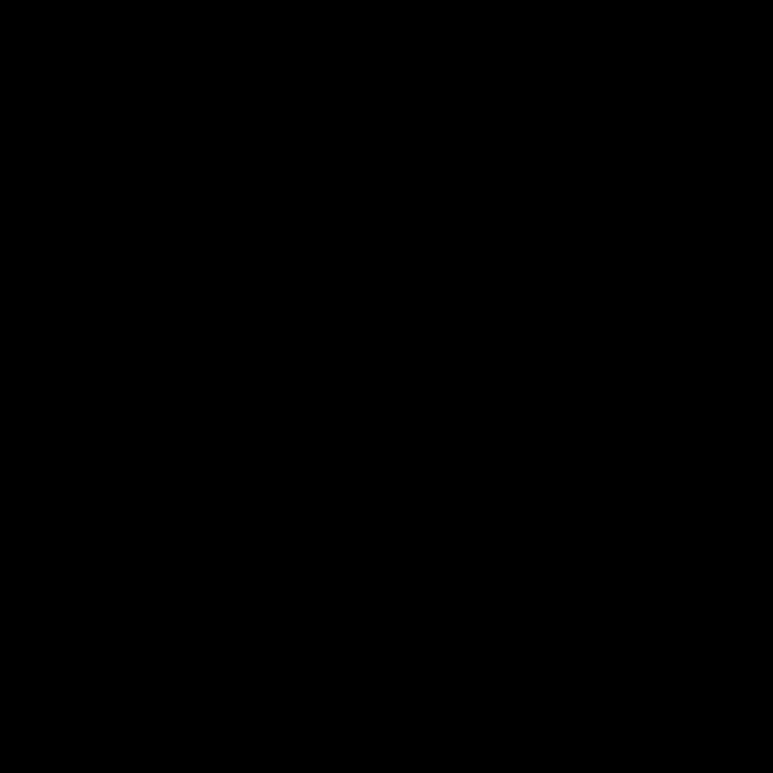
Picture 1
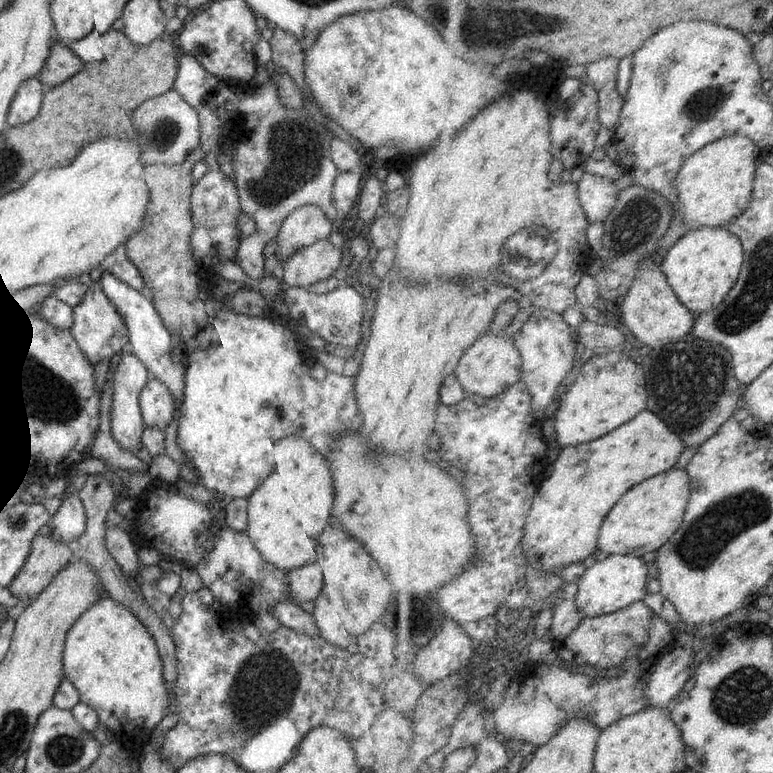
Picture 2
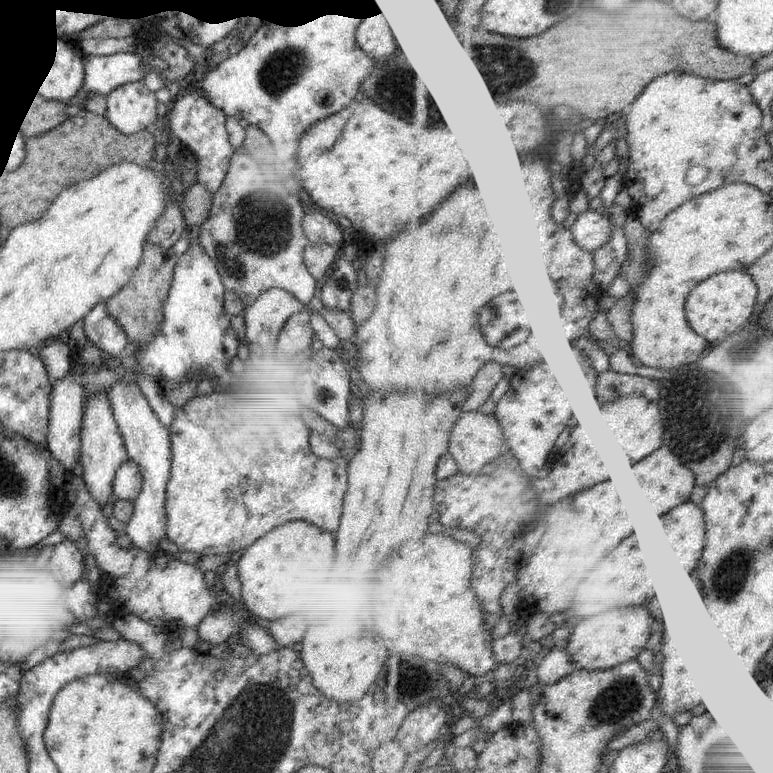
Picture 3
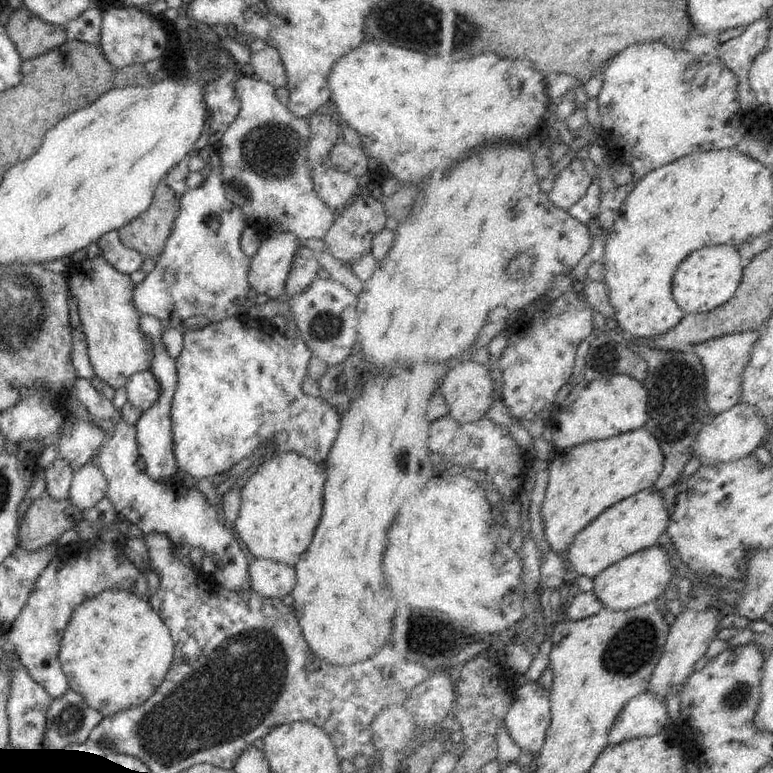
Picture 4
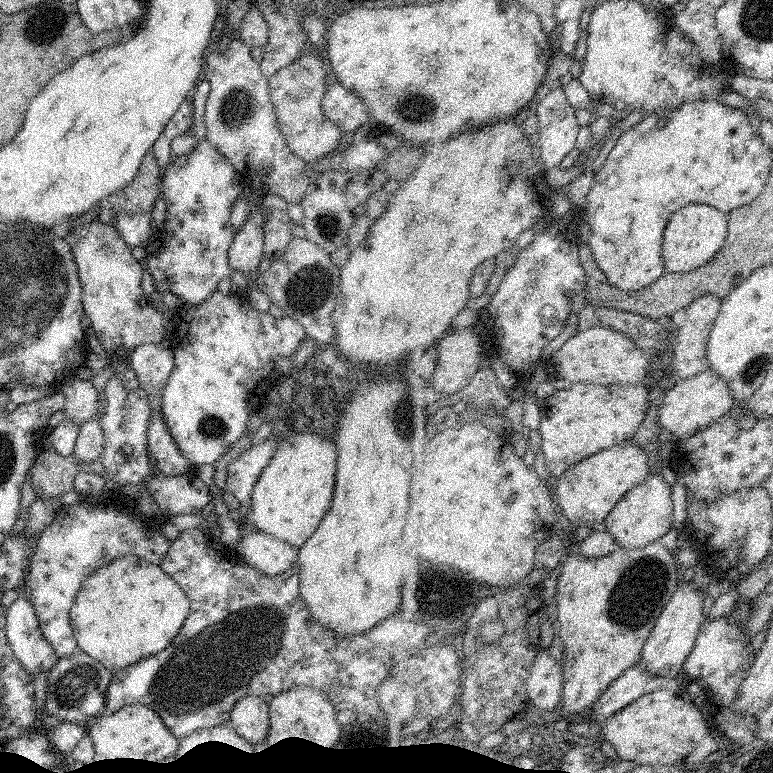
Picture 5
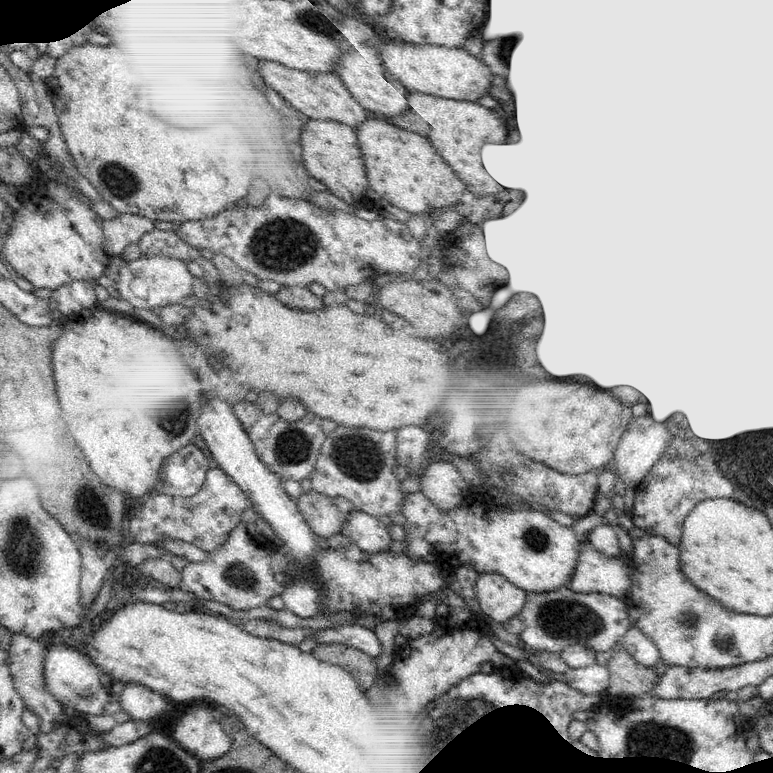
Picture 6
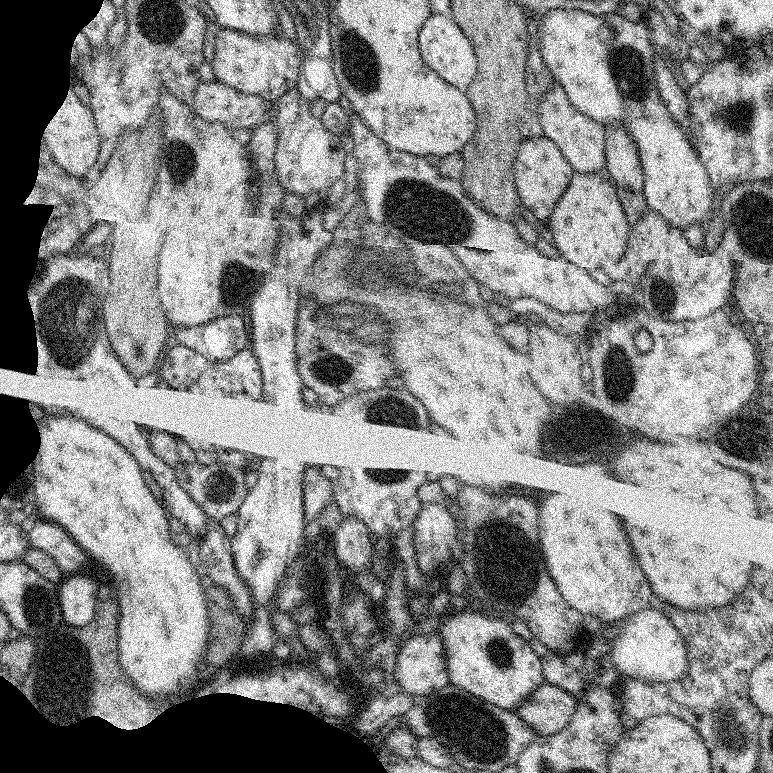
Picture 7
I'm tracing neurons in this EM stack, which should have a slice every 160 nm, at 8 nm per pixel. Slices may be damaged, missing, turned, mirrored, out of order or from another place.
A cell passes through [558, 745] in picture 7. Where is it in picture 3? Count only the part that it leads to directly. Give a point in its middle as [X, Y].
[38, 685]

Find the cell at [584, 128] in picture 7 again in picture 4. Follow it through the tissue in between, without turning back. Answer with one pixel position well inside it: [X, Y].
[726, 359]

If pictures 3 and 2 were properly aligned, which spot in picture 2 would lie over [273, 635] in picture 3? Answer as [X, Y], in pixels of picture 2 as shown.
[281, 591]

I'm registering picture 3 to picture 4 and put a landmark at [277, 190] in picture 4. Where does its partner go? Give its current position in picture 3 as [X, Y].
[259, 256]

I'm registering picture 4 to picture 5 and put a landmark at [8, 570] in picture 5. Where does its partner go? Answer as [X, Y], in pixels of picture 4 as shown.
[0, 606]

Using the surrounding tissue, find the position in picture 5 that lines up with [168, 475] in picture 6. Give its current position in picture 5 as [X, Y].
[347, 82]

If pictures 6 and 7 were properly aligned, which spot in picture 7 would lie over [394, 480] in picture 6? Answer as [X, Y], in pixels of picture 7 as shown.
[403, 492]

